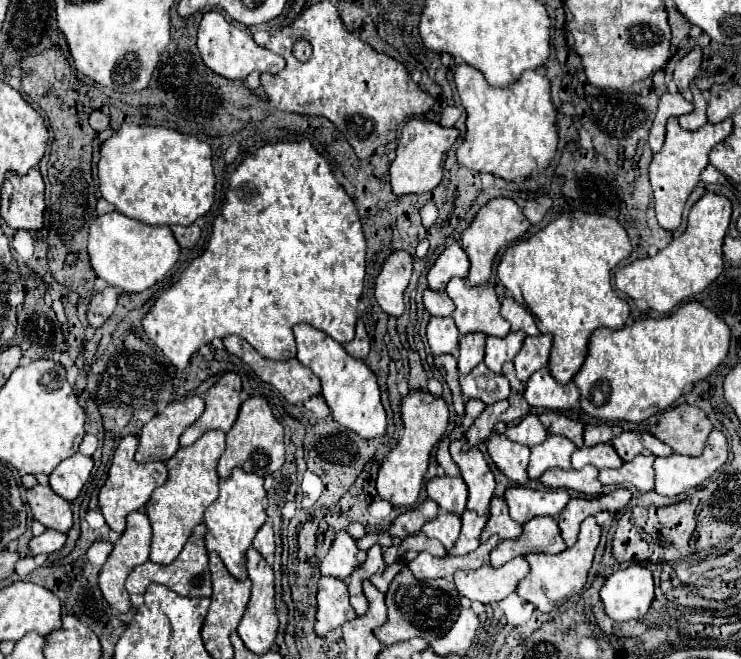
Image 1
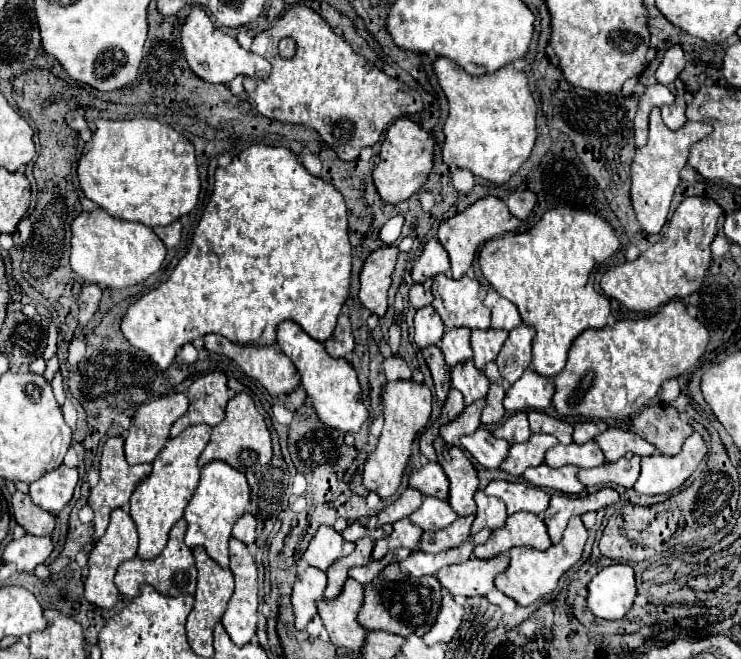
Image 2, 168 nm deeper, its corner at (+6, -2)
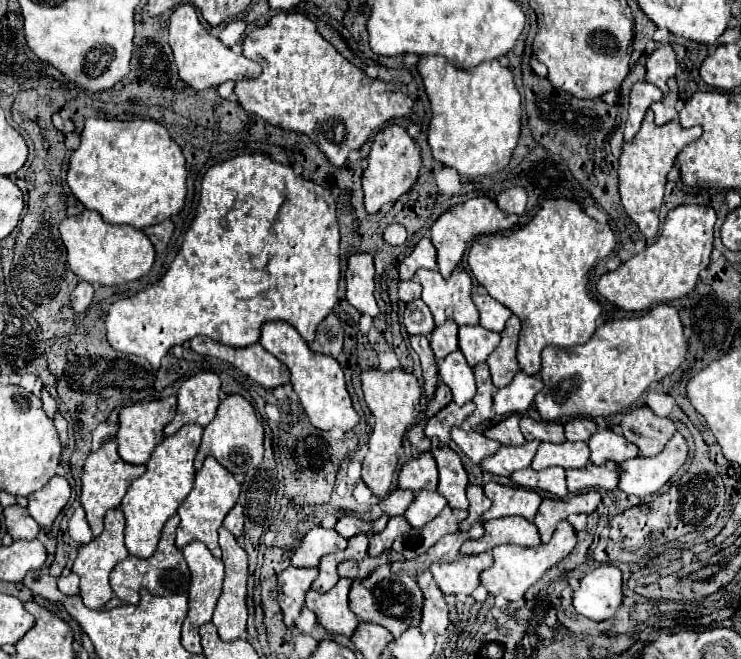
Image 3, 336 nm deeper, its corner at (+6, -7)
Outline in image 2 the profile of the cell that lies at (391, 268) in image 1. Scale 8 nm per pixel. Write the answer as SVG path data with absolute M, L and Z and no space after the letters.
M380 247L364 261L360 273L360 301L378 317L384 317L388 309L388 289L392 285L392 273L398 259L396 247Z

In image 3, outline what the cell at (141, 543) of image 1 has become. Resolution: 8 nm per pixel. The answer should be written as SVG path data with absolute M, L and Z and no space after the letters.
M114 508L114 510L106 512L104 532L98 538L94 538L92 542L80 546L78 556L74 558L74 564L72 564L72 572L80 576L80 596L82 596L84 606L98 610L110 600L112 588L108 584L108 576L110 576L112 568L118 562L122 562L126 556L128 556L128 550L124 546L124 514L120 508Z

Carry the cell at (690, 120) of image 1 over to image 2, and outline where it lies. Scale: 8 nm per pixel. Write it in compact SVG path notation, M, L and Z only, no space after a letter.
M678 79L676 83L676 103L674 107L662 107L662 121L670 129L680 129L688 119L686 119L686 101L684 101L684 85Z

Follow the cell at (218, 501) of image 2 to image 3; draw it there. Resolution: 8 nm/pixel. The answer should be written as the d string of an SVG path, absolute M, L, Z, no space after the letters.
M206 456L204 466L196 472L196 480L190 494L178 508L180 526L176 530L176 548L184 548L184 544L188 542L200 540L208 546L208 550L216 558L220 558L222 552L218 548L218 526L222 526L226 512L230 512L230 508L238 502L238 496L240 496L240 484L236 482L236 478L226 468L222 468L222 464L214 460L214 456Z

